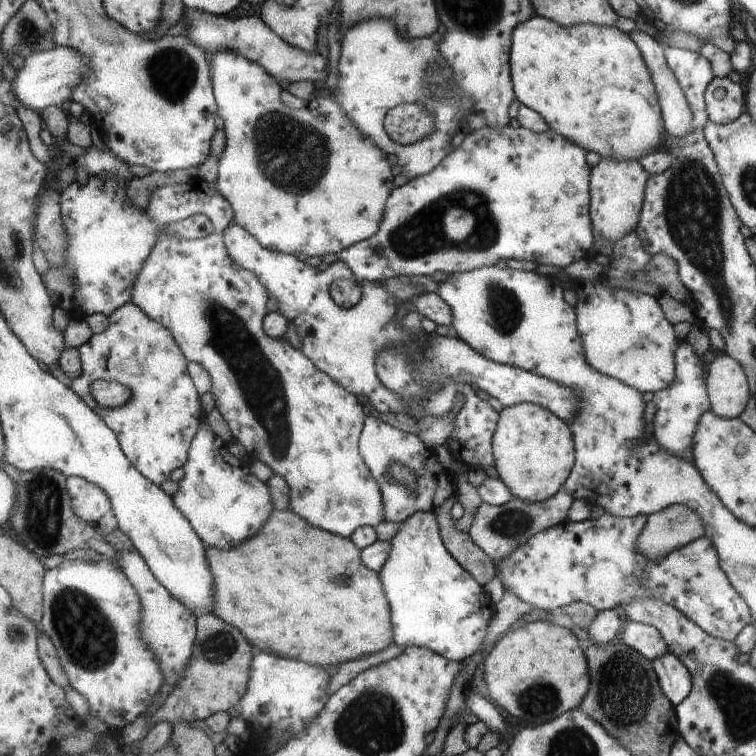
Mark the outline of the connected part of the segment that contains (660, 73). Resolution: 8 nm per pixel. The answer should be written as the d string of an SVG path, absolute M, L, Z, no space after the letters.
M642 31L628 34L629 38L634 41L634 44L640 49L642 58L650 71L656 92L658 102L661 108L662 120L664 121L665 132L675 139L681 139L684 135L691 132L694 126L693 114L689 107L689 102L682 92L677 78L672 70L667 65L665 59L664 46L659 44L654 37L647 35Z

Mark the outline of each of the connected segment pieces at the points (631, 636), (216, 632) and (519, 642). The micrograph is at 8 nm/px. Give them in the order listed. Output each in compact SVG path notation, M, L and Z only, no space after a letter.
M626 617L622 618L621 623L621 642L642 654L644 658L652 662L668 652L665 640L653 626L637 623Z
M202 612L199 615L199 634L195 642L195 654L187 676L166 702L154 714L157 722L169 721L173 726L180 722L206 720L211 716L235 709L246 696L251 684L251 668L254 666L256 646L243 630L226 622L216 613Z
M548 621L525 623L509 631L492 648L484 664L485 691L500 708L532 726L578 708L591 681L588 663L576 635Z

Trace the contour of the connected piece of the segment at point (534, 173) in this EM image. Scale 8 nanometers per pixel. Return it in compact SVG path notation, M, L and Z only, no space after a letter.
M486 124L481 129L474 130L468 135L465 143L455 153L452 153L434 173L415 178L403 187L396 188L388 201L387 212L380 232L375 237L359 242L340 254L339 260L352 267L353 275L347 278L338 278L330 288L330 296L341 308L351 309L362 299L361 286L364 281L386 282L398 277L432 277L436 272L447 272L451 275L469 273L485 266L498 266L500 260L512 260L512 258L514 260L530 260L530 262L536 262L538 266L546 265L560 270L574 264L581 258L589 256L593 248L593 234L589 215L589 174L591 166L588 166L586 162L586 153L583 148L570 142L567 138L563 138L562 135L556 134L552 129L543 133L536 133L522 127L515 129L508 125L503 129L496 130Z

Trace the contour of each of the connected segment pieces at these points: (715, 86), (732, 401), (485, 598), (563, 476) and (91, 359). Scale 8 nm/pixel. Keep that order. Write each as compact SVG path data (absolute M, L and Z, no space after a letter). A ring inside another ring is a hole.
M716 77L705 90L705 105L708 118L719 125L727 125L734 122L743 112L745 97L738 83L733 83L728 77Z
M726 353L716 356L706 370L710 411L725 419L739 417L749 401L751 390L741 363Z
M436 511L415 513L392 542L393 551L381 577L393 608L396 644L404 649L428 647L460 662L480 654L498 606L476 577L448 550Z
M534 403L504 407L495 434L496 468L517 499L541 503L555 496L570 476L575 448L568 425L552 411Z
M132 301L126 306L120 308L120 310L117 310L110 317L110 326L106 331L99 334L96 333L90 342L87 342L84 346L79 348L79 351L82 355L85 371L80 378L73 380L72 388L108 423L108 426L112 427L112 430L116 431L128 458L131 458L131 461L135 463L135 465L149 479L151 479L152 482L159 485L168 482L168 480L172 478L172 474L174 474L178 468L184 469L188 464L188 461L191 459L193 442L196 440L204 422L208 420L208 414L204 412L204 404L202 404L202 395L198 392L198 388L196 388L196 384L194 384L194 380L192 380L192 376L190 376L190 370L188 370L189 360L187 354L183 351L183 347L181 347L180 343L176 340L175 335L172 334L172 331L168 327L165 327L163 324L160 324L160 322L148 316L147 312L141 306L138 306L134 301ZM96 381L120 382L120 384L124 384L124 386L130 388L131 391L134 391L132 405L124 406L118 410L106 410L102 408L92 392L92 385Z

